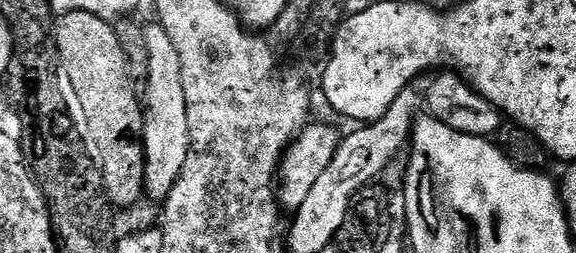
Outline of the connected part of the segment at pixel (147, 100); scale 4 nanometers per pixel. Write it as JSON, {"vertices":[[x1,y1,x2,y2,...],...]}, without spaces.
{"vertices":[[152,23,145,29,145,47,149,51,149,71,145,88,141,93,143,107,143,187,146,196,152,197,156,203,167,200,173,183,181,175,181,167,185,167,185,159,189,159,189,115,185,107,185,87,181,83,181,59,177,55,177,47,173,47,173,39,162,25]]}

